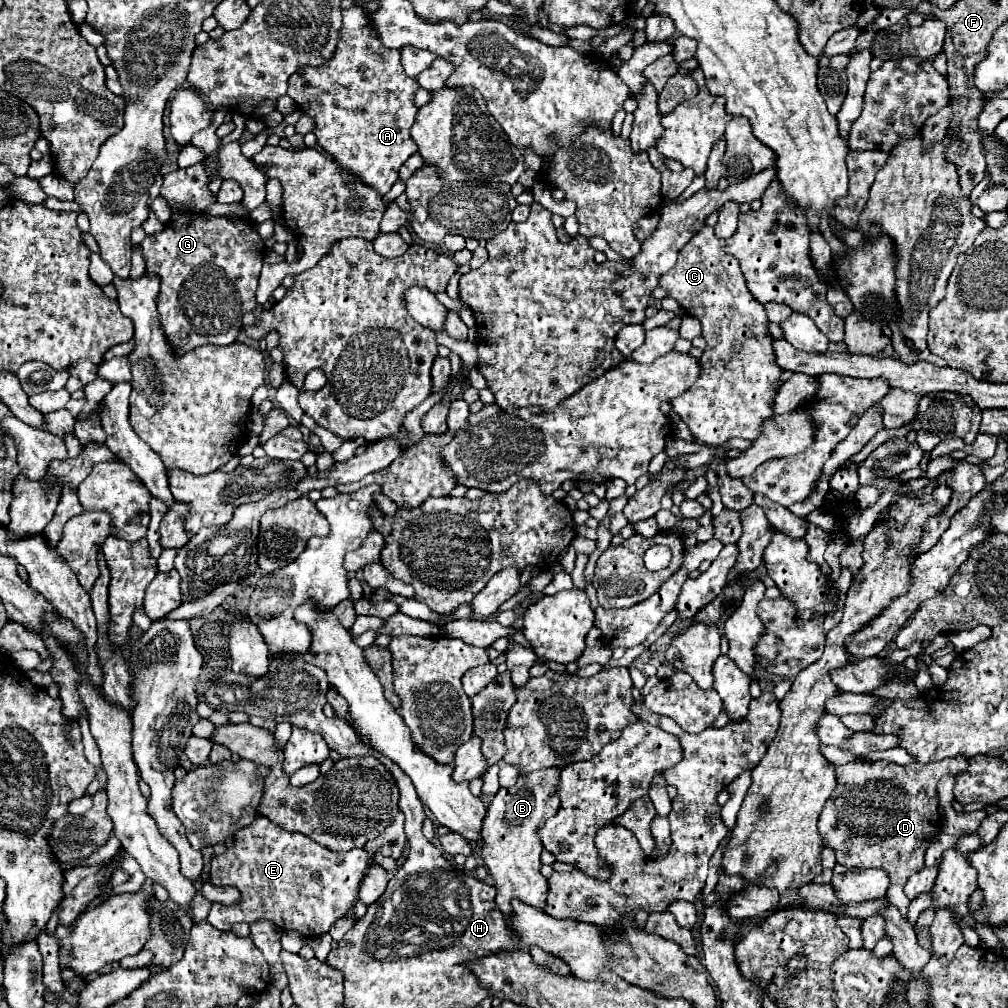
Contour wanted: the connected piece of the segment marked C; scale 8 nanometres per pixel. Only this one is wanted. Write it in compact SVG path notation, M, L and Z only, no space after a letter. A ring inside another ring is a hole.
M705 225L703 230L699 230L679 252L677 264L661 276L661 288L669 292L671 298L679 302L679 306L695 316L701 326L703 326L703 338L707 342L707 348L703 350L699 364L701 364L701 374L699 380L689 386L681 396L677 396L671 406L673 410L681 416L681 420L689 426L689 432L693 436L693 442L697 444L709 444L709 446L719 446L727 442L729 438L745 438L745 440L755 440L761 434L763 422L773 416L773 392L777 392L779 382L777 378L781 376L781 368L773 364L773 346L767 334L767 316L765 308L753 300L751 292L745 286L743 272L739 270L739 264L733 256L725 254L725 240L715 238L713 227Z

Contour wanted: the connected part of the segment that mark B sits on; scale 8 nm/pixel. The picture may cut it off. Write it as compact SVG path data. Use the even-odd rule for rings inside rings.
M541 768L537 772L519 776L515 786L499 788L499 792L495 794L495 798L487 808L487 818L483 822L481 858L489 868L489 874L493 876L497 888L495 902L505 916L513 914L511 908L513 898L531 904L535 908L541 908L541 904L545 904L547 880L539 872L541 866L539 854L543 852L543 846L537 838L537 828L543 820L555 816L559 810L559 794L557 794L559 774L561 768Z

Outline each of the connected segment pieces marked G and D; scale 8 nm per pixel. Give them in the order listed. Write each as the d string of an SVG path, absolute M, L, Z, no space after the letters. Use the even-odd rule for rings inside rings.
M203 164L167 174L161 196L177 206L173 222L163 232L145 236L141 244L147 272L161 278L157 296L159 328L177 356L205 344L229 346L243 328L243 314L257 306L255 290L265 244L247 220L207 218L203 214L215 202L207 188Z
M965 756L945 758L933 764L895 764L889 760L877 762L851 762L845 766L835 768L837 786L825 808L819 816L819 832L823 844L835 850L837 864L845 868L881 868L887 872L891 884L905 884L913 872L923 868L925 848L939 836L941 832L941 814L939 814L939 796L937 796L937 782L943 774L957 774L967 768Z

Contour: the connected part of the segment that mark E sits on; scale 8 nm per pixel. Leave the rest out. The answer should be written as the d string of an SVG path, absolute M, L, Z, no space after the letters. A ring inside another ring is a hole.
M257 816L249 826L237 830L235 842L231 848L227 848L225 854L213 856L211 860L211 884L233 886L239 890L241 898L233 906L213 904L207 922L217 930L231 930L233 926L231 918L237 918L237 922L247 922L247 924L257 920L271 920L277 928L299 932L305 938L321 936L329 932L333 922L345 916L349 906L359 898L357 894L367 866L369 866L369 856L363 848L353 848L349 852L333 852L303 834L287 832L277 824L273 824L271 820Z

